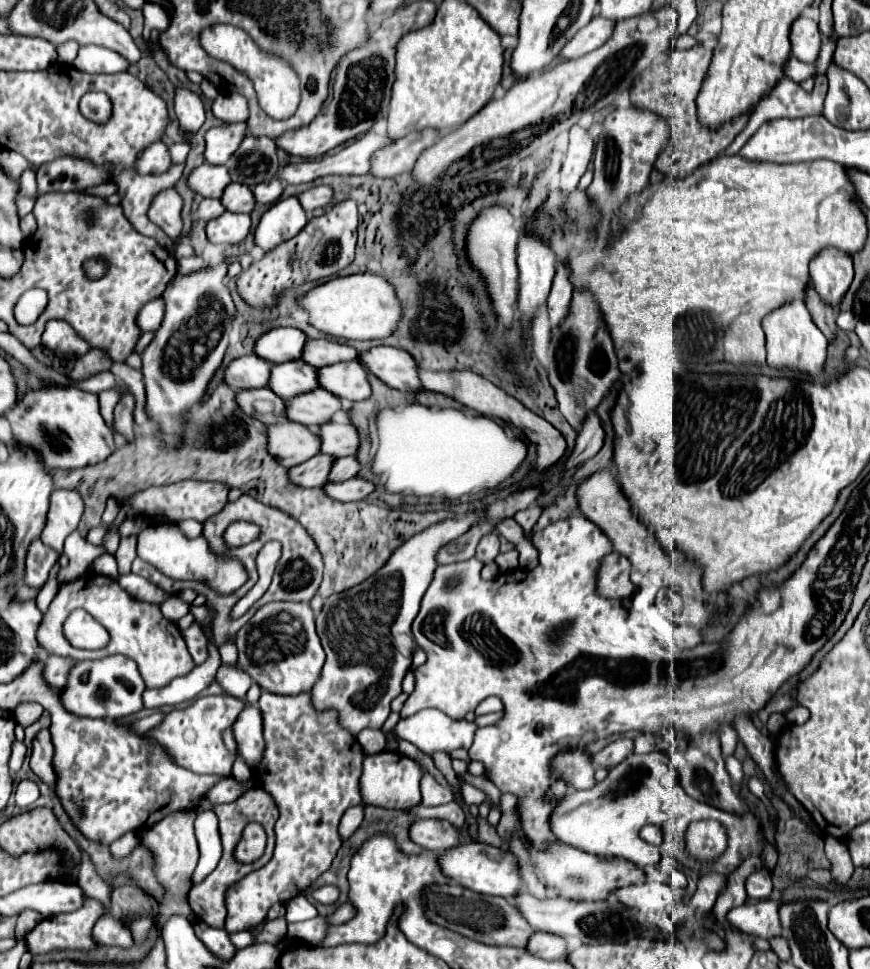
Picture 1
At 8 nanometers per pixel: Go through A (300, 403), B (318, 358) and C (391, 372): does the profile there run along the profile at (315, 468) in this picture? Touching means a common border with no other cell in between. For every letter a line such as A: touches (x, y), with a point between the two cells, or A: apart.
A: apart
B: apart
C: apart

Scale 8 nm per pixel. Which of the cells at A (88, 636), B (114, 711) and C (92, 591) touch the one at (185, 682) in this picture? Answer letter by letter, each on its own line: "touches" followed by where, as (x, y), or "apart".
A: apart
B: touches (141, 697)
C: touches (171, 680)

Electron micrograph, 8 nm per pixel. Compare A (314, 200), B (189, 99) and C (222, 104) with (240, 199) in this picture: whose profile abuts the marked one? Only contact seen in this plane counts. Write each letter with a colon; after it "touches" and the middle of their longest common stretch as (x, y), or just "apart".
A: apart
B: apart
C: apart

